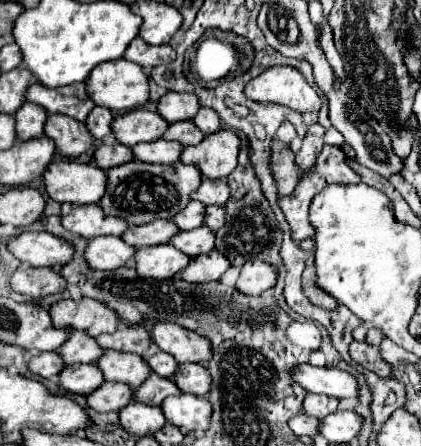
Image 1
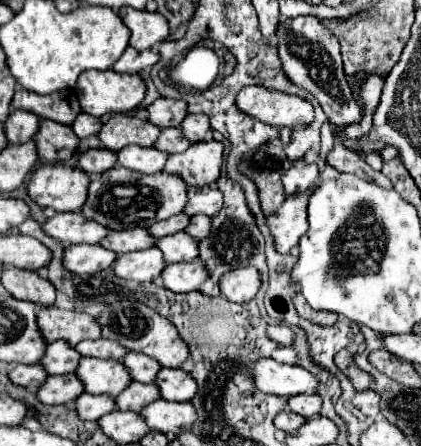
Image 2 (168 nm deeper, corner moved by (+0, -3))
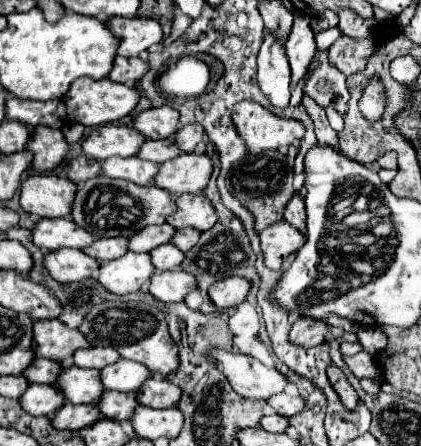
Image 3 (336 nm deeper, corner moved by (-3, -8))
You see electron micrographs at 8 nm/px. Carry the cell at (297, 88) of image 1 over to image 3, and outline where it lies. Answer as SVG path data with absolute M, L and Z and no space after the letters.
M239 102L233 106L231 120L237 134L243 138L247 154L259 156L267 150L277 150L301 140L305 128L299 120L283 120L273 116L267 108L257 102Z

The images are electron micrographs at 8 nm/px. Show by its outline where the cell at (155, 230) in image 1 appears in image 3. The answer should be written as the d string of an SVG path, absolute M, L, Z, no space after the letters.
M101 238L101 240L95 240L93 244L85 246L83 252L99 262L107 262L107 260L123 256L127 252L125 244L127 244L125 238Z

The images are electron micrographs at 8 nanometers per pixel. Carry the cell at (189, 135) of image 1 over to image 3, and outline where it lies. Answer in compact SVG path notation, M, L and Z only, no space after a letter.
M145 140L145 144L141 144L137 158L141 160L149 160L149 162L157 162L163 164L165 160L171 160L177 156L177 148L173 144L173 140Z

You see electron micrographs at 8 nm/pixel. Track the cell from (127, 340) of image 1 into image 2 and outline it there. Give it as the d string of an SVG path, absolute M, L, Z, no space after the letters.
M88 339L76 345L76 351L80 355L90 355L90 357L100 357L100 359L116 359L122 361L122 357L128 353L120 343L112 339Z

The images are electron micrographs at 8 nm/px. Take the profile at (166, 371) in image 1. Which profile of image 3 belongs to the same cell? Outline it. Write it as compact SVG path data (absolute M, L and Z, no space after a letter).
M119 358L115 364L109 364L101 370L101 384L105 386L105 390L135 392L149 376L151 372L143 364Z

